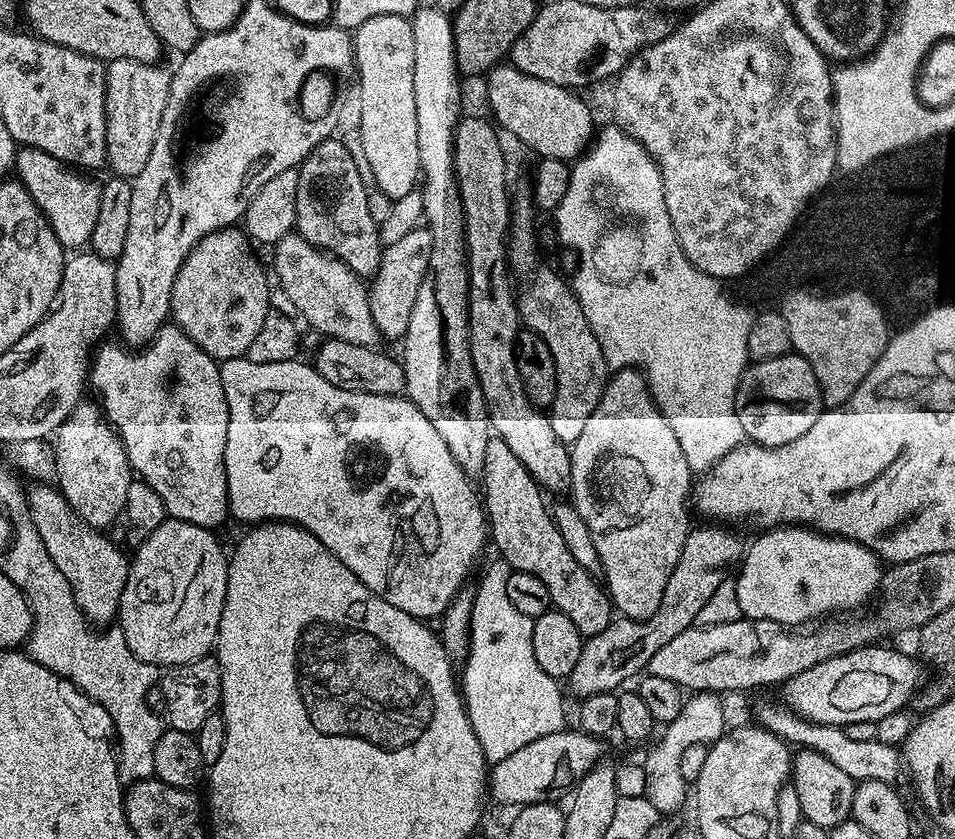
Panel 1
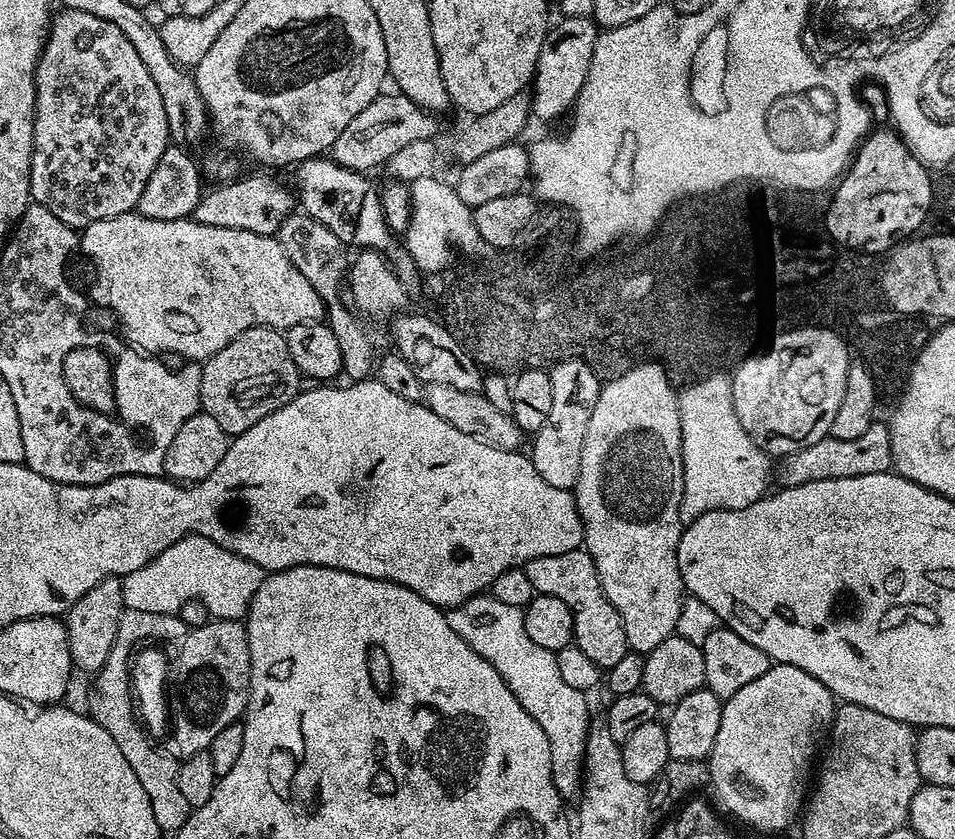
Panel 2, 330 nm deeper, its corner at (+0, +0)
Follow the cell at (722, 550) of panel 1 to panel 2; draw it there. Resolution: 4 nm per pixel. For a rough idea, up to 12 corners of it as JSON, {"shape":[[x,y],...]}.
{"shape":[[884,424],[779,457],[780,488],[892,468]]}

